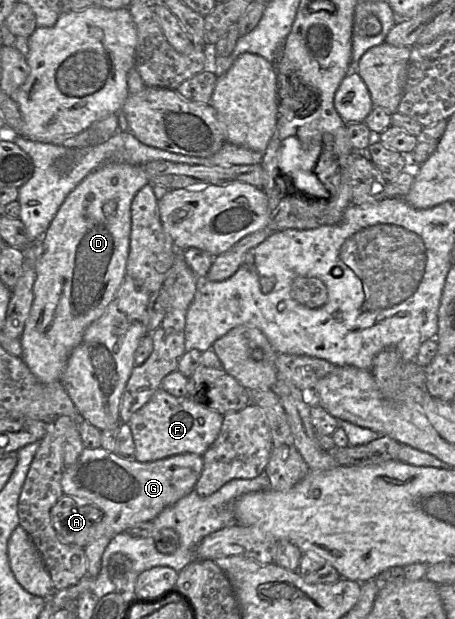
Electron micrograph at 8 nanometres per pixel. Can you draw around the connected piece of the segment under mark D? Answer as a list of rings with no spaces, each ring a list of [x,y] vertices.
[[[105,163],[88,174],[67,196],[58,212],[54,216],[40,242],[42,254],[36,263],[36,278],[33,285],[33,302],[28,318],[25,322],[23,332],[20,336],[22,346],[21,358],[41,382],[50,383],[60,381],[67,360],[72,350],[80,344],[86,328],[98,319],[105,311],[108,304],[113,300],[120,284],[126,275],[126,263],[129,253],[130,232],[131,232],[131,203],[137,192],[148,184],[148,178],[143,165]]]

